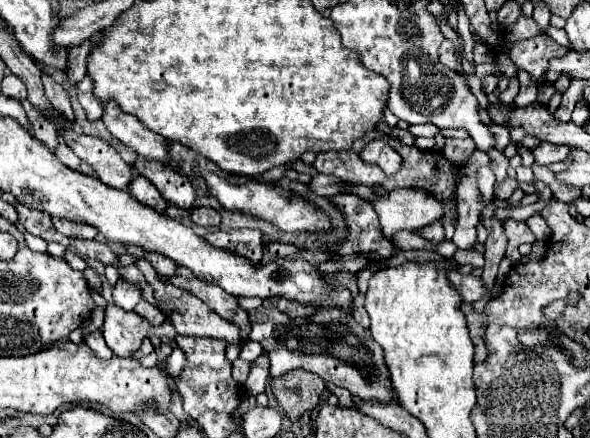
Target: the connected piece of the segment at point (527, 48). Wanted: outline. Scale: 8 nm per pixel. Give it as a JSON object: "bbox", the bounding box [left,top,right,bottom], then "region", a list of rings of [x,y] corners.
{"bbox":[509,34,565,80],"region":[[[547,34],[543,36],[535,36],[535,38],[529,38],[529,40],[521,40],[517,42],[511,52],[509,52],[509,58],[513,60],[513,64],[517,68],[523,68],[527,70],[535,80],[543,78],[547,66],[549,66],[549,60],[553,58],[561,58],[565,56],[565,48],[559,46],[553,38],[549,38]]]}

